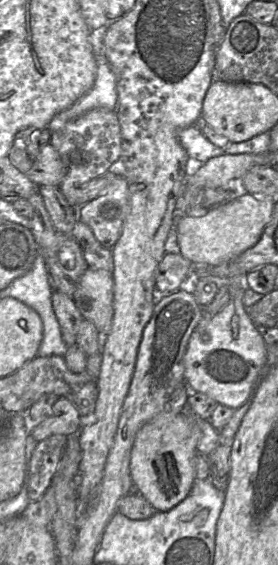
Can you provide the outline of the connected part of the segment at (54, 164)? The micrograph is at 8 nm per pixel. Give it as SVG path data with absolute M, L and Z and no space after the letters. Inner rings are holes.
M47 144L41 148L32 168L25 175L38 186L58 187L66 175L66 166L56 149Z

